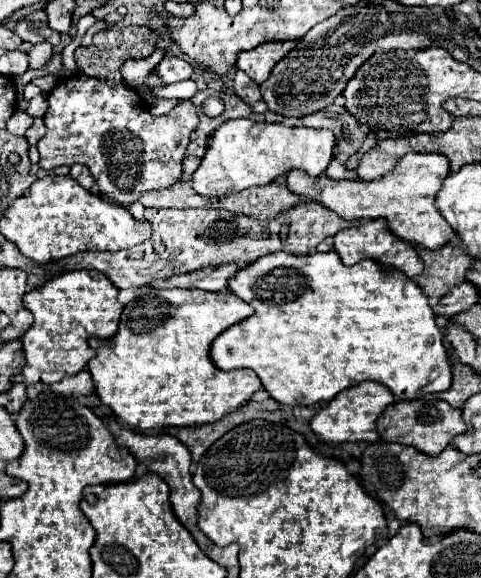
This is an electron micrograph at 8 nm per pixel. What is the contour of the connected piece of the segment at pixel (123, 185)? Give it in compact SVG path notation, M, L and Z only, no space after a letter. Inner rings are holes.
M76 73L68 79L62 79L48 95L48 101L50 107L44 115L46 135L38 143L40 151L38 165L42 169L54 169L60 165L70 167L74 163L82 163L90 169L100 193L106 199L124 207L138 201L142 193L164 189L180 179L186 145L190 141L190 133L198 125L198 111L192 101L180 101L170 113L154 117L148 113L147 104L134 89L124 85L108 85L108 81L86 77L84 73Z

